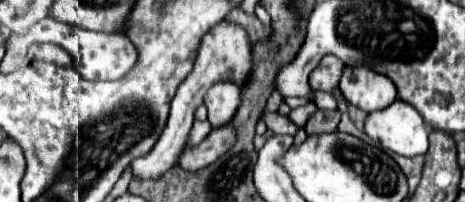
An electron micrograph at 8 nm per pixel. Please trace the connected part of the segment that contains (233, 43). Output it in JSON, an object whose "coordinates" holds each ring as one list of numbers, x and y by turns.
{"coordinates":[[223,19,221,23,213,25,213,29,209,29,205,33,205,37,199,45,195,67,193,67,191,75,181,83,181,87,177,89,177,93,171,101,169,121,167,121,157,145,153,147,153,151,149,155,139,157,131,163,133,175,137,175,141,179,155,179,163,171,171,169,177,161,177,155,181,153,181,149,185,145,185,139,187,139,191,125,193,125,193,111,203,103,205,91,211,85,215,85,217,81,233,81,241,87,241,83,245,83,245,79,249,79,249,63,251,61,253,61,253,45,251,45,247,31,239,23,231,23,231,21]]}

